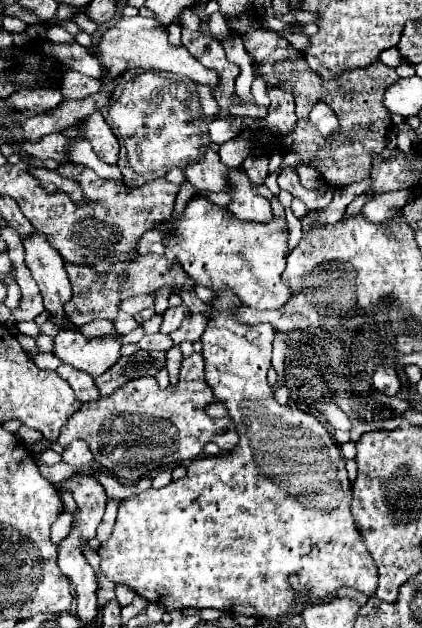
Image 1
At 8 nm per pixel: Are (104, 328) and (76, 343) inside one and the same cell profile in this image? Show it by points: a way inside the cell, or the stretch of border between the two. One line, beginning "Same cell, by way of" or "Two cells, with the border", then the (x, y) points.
Two cells, with the border (75, 330), (81, 332), (85, 337), (91, 339), (118, 337)

